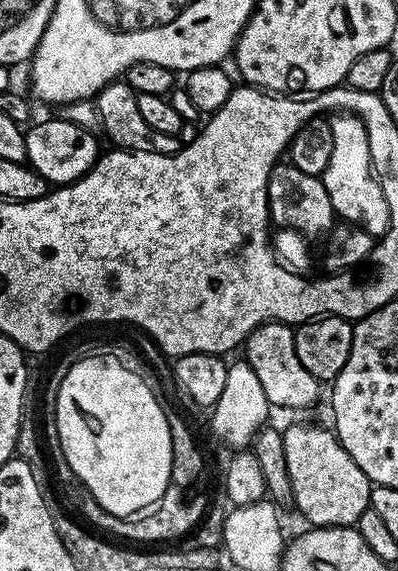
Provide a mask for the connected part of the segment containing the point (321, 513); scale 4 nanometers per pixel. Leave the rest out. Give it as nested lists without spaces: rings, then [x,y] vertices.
[[[294,424],[282,432],[284,457],[291,478],[293,507],[315,528],[349,528],[357,525],[360,514],[370,506],[370,479],[352,462],[337,435],[329,427],[309,428]]]

